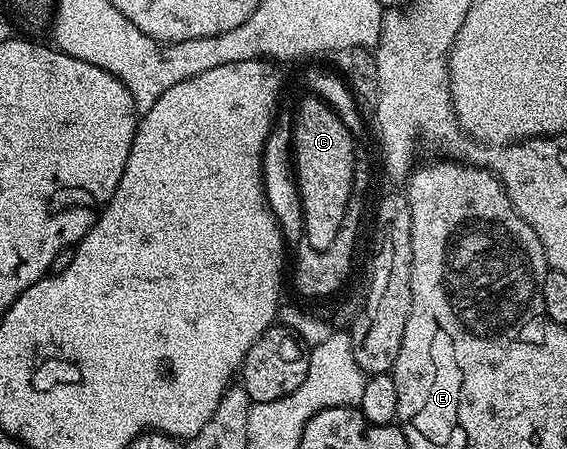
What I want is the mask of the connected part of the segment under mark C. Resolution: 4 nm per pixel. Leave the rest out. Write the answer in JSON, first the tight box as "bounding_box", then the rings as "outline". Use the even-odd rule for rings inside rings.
{"bounding_box":[293,96,356,250],"outline":[[[304,96],[299,107],[294,107],[293,147],[295,180],[299,185],[300,202],[303,205],[303,232],[306,245],[314,250],[324,250],[333,244],[341,220],[345,220],[345,208],[349,204],[349,192],[353,188],[356,140],[353,133],[338,118],[329,104],[314,96]]]}

